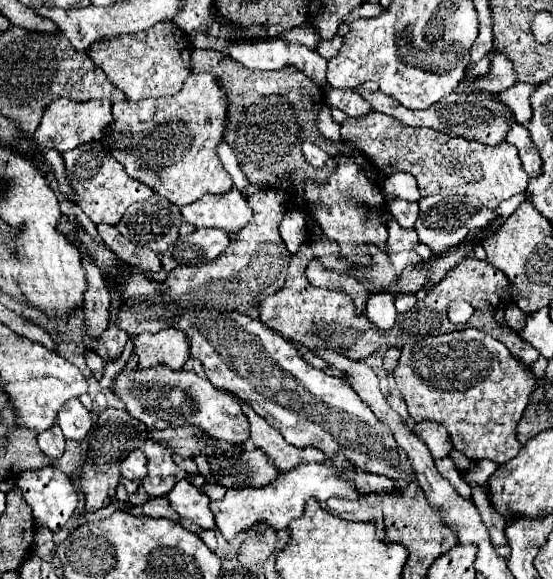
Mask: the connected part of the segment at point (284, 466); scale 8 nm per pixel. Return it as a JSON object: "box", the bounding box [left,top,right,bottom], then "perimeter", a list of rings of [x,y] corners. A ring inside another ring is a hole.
{"box":[236,399,326,471],"perimeter":[[[236,399],[242,407],[242,413],[248,417],[250,423],[250,441],[262,449],[270,459],[274,459],[276,467],[282,471],[288,471],[300,463],[312,463],[312,461],[326,461],[326,455],[318,449],[302,449],[302,447],[294,447],[288,445],[286,439],[282,439],[280,431],[274,429],[266,419],[262,419],[260,415],[256,415],[254,409],[250,409],[250,405],[246,405],[242,399]]]}

